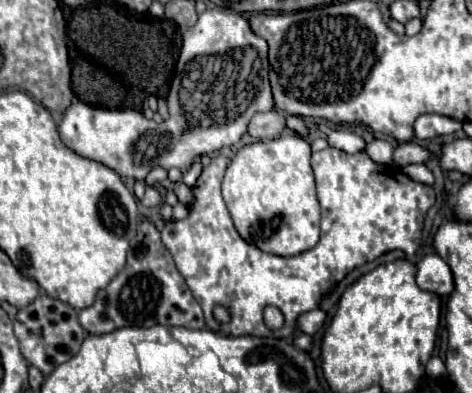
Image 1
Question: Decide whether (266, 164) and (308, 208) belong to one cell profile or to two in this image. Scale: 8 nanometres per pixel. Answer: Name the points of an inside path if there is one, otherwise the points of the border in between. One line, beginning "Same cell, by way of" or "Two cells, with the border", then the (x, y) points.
Same cell, by way of (278, 182), (289, 207), (307, 206)

